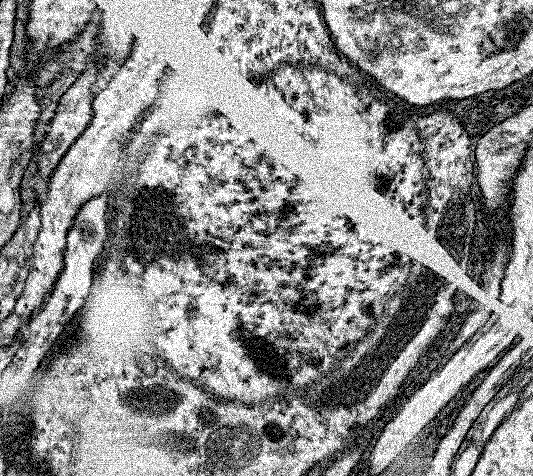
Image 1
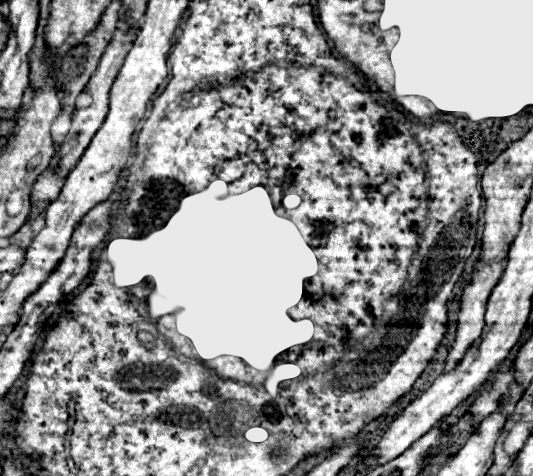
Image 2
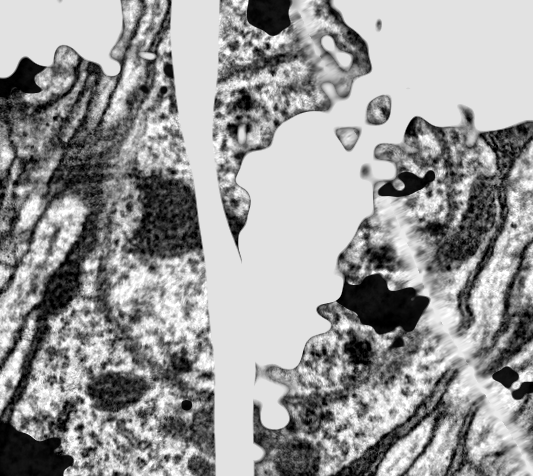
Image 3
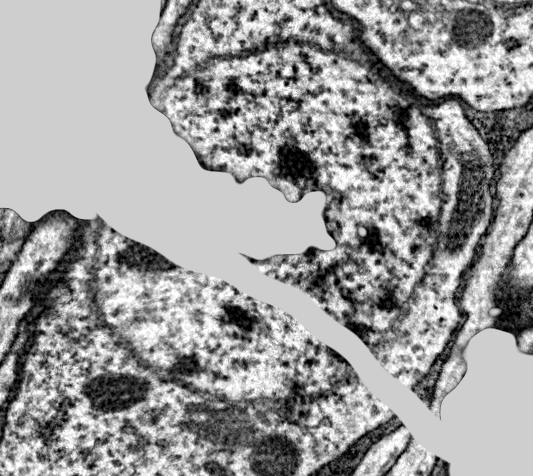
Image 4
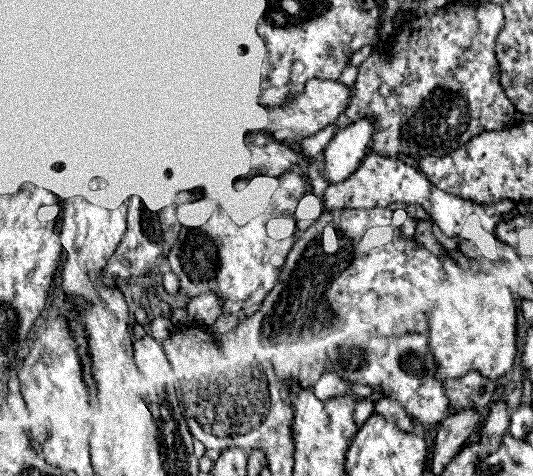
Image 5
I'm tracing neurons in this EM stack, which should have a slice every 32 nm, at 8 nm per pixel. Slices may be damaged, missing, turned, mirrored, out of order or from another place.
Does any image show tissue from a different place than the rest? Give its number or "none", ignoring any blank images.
5

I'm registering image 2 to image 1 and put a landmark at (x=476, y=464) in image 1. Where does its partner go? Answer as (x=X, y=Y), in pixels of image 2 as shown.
(x=529, y=436)

